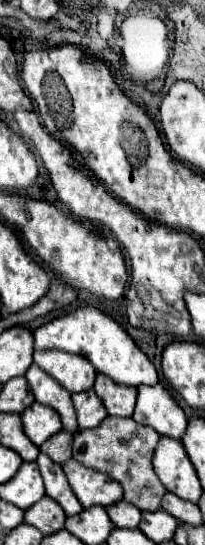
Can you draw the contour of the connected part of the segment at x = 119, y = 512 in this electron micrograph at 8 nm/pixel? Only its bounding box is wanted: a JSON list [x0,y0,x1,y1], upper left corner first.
[107,500,141,528]

